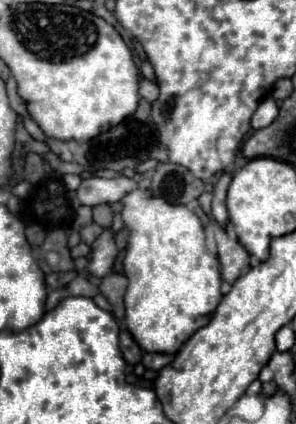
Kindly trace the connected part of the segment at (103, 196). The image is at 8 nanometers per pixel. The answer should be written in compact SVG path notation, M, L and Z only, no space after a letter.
M126 176L120 178L86 178L82 180L80 188L78 188L78 200L84 206L96 206L96 204L104 204L104 202L118 202L124 194L128 194L128 190L134 188L134 182Z

